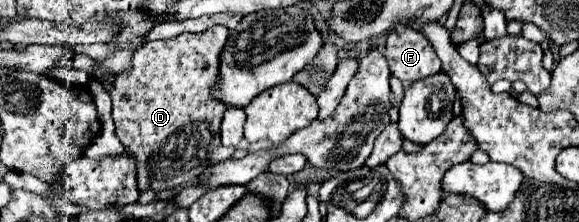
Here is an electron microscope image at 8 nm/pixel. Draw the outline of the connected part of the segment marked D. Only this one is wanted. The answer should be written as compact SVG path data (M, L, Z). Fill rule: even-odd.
M212 26L202 34L182 32L168 40L146 42L134 52L132 70L116 76L108 88L116 136L136 160L140 192L188 186L208 168L210 152L220 146L220 124L226 112L222 102L212 100L218 56L226 38L226 26Z

